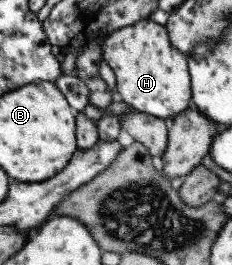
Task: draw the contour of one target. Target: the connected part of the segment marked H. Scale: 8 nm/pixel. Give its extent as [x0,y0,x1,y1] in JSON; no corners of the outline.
[101,18,191,119]

